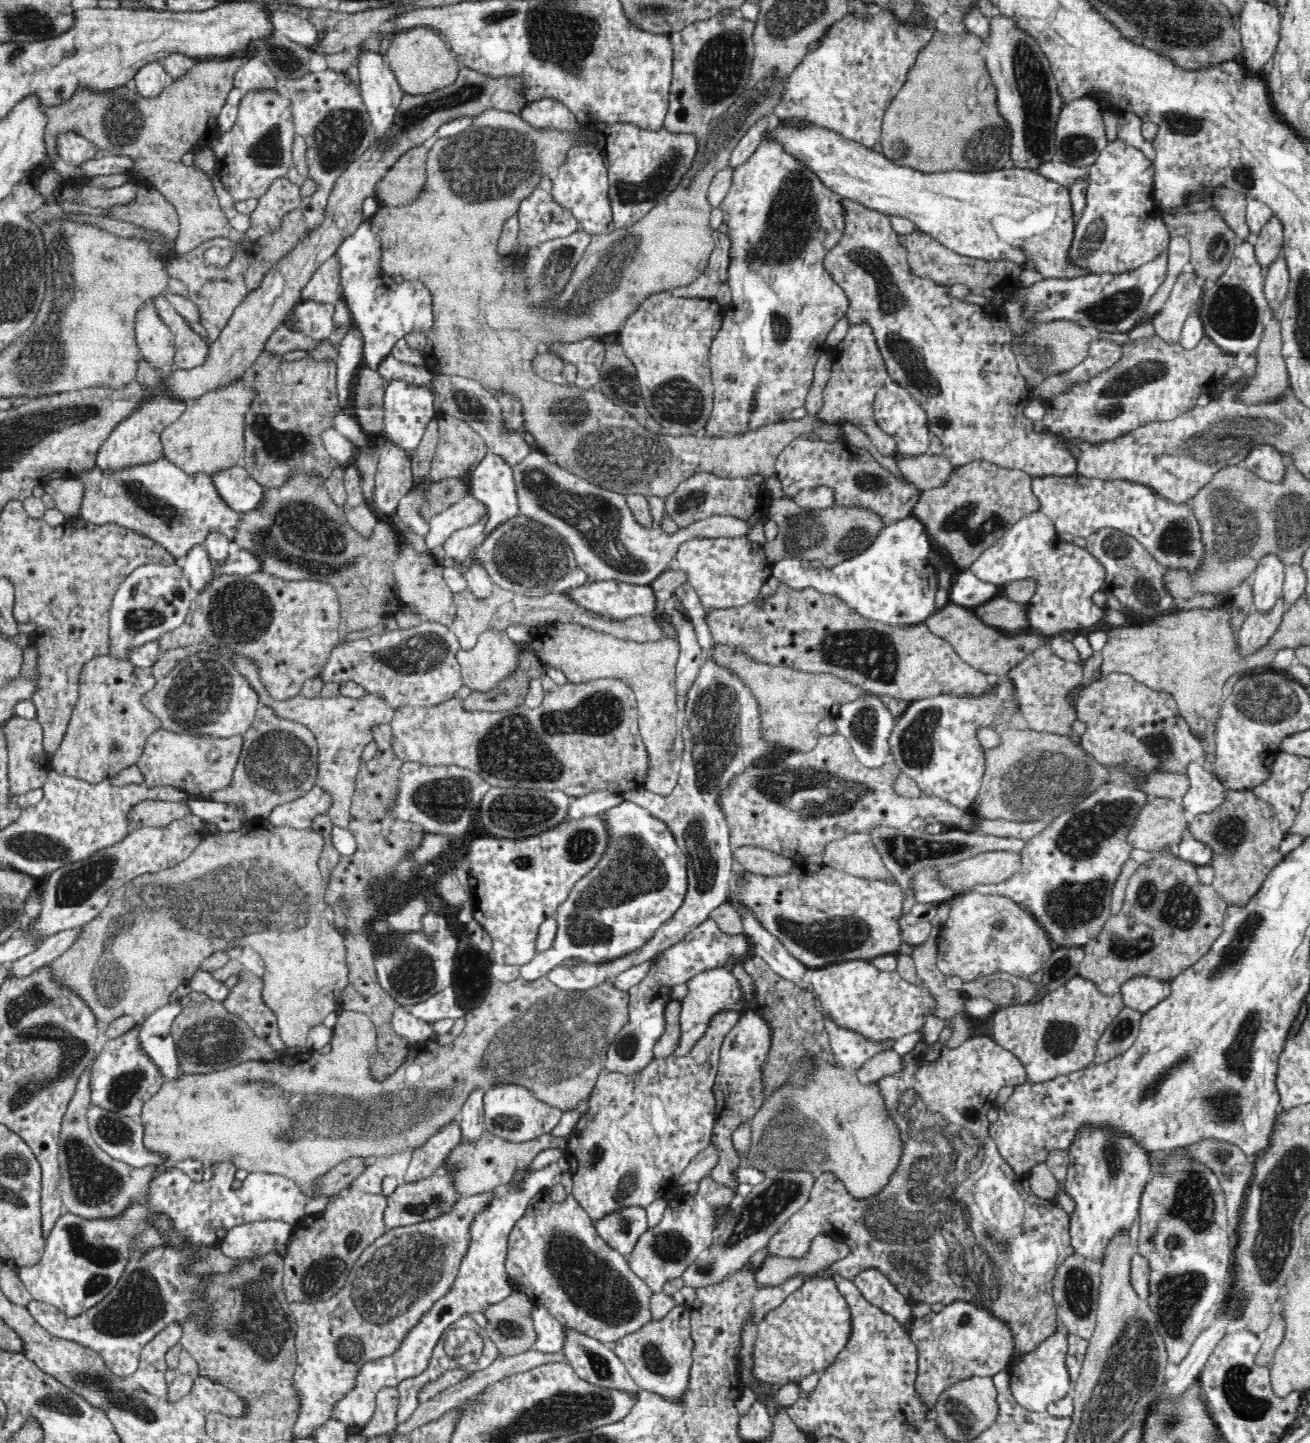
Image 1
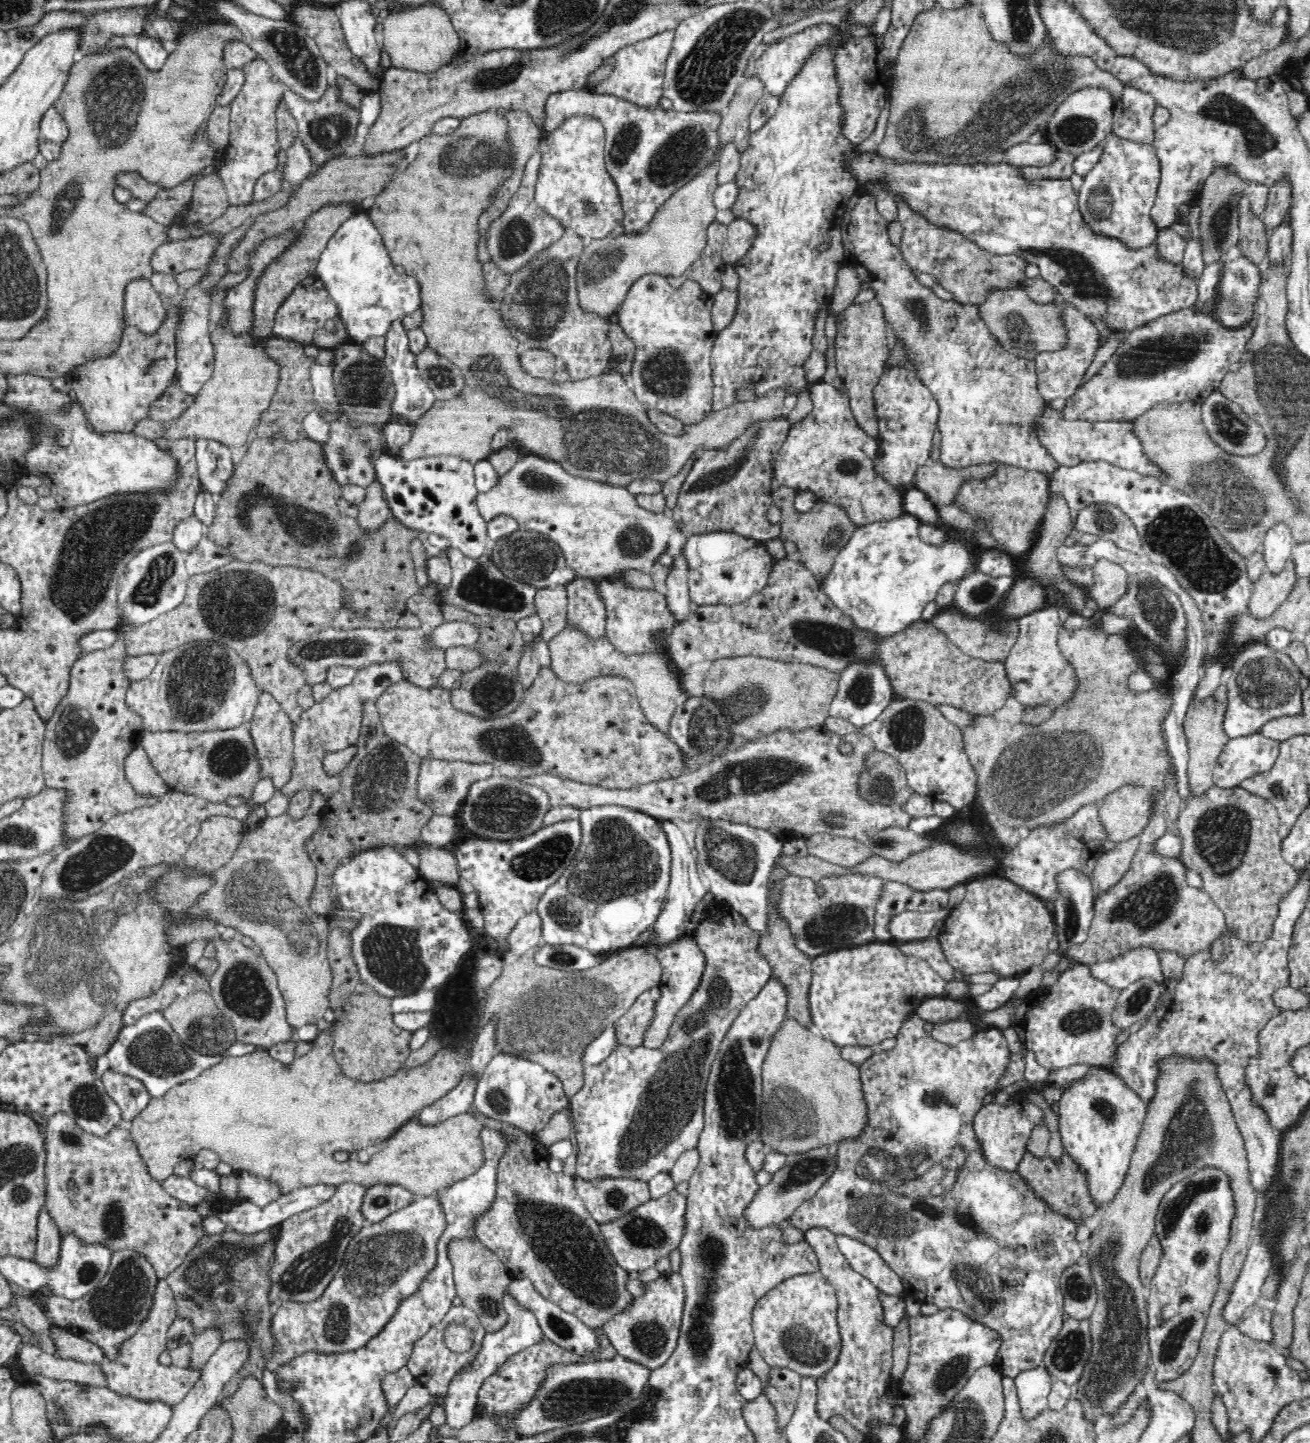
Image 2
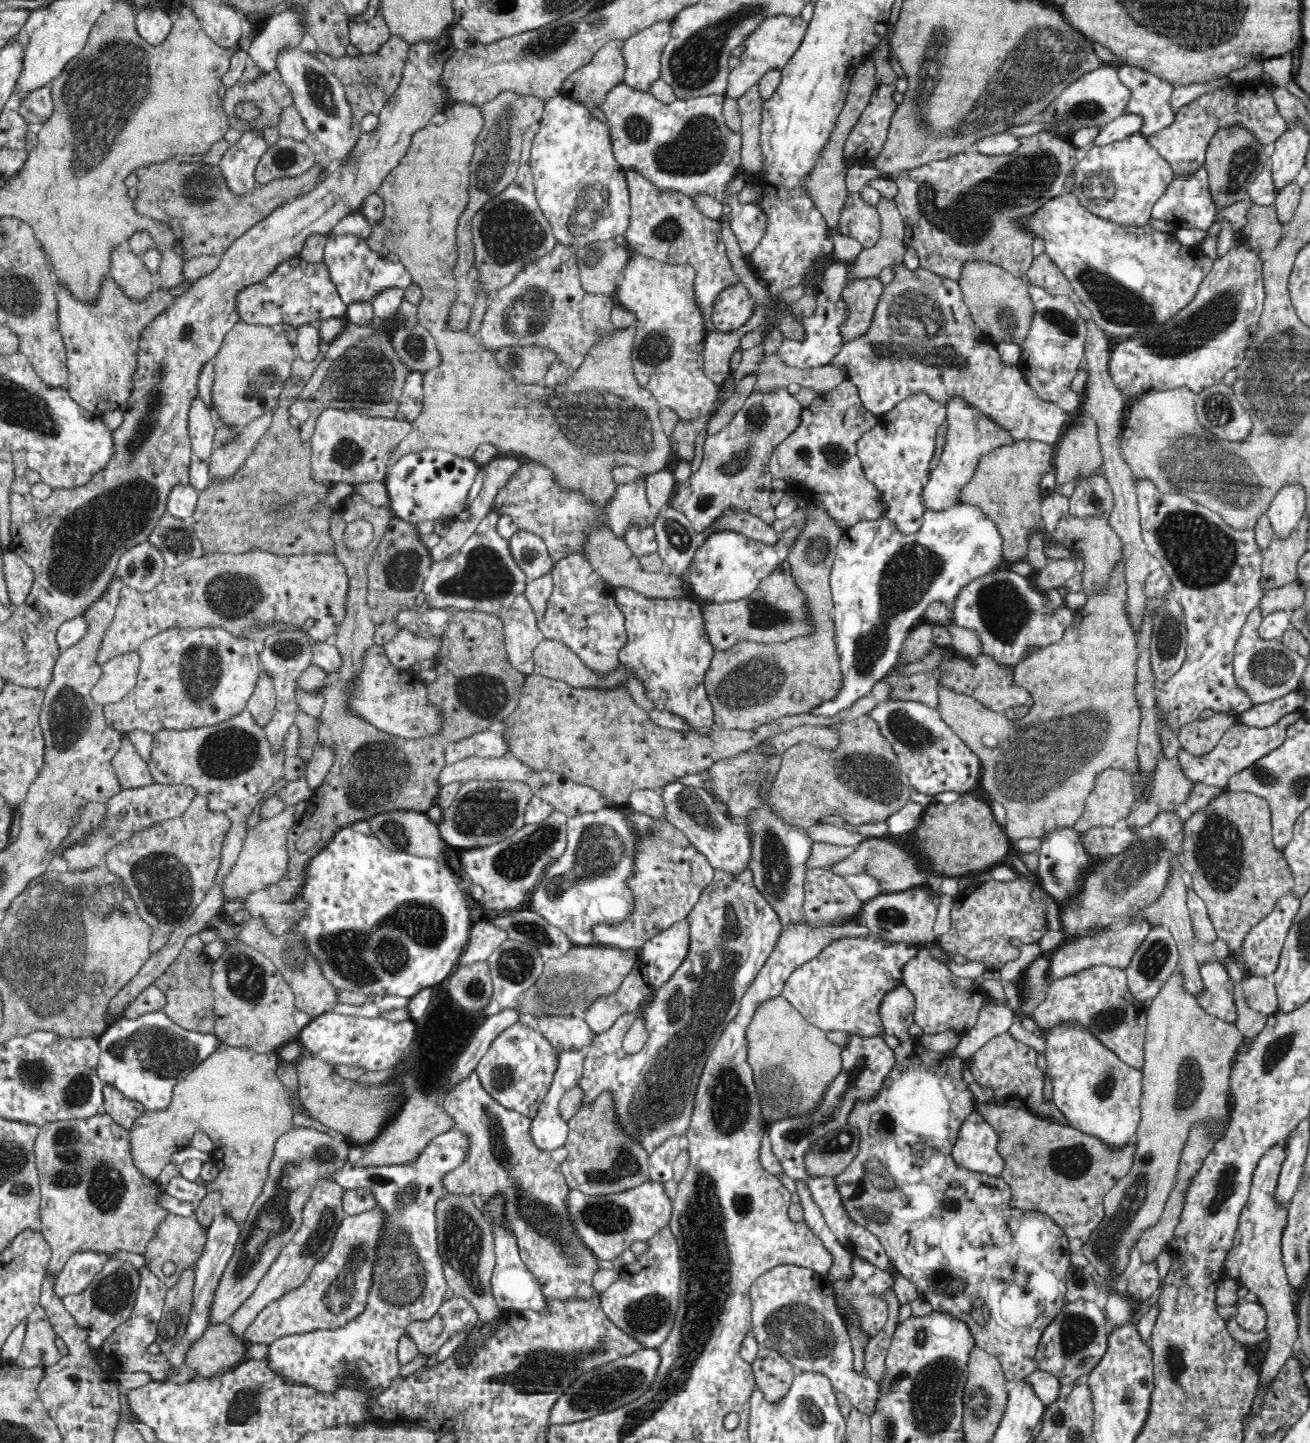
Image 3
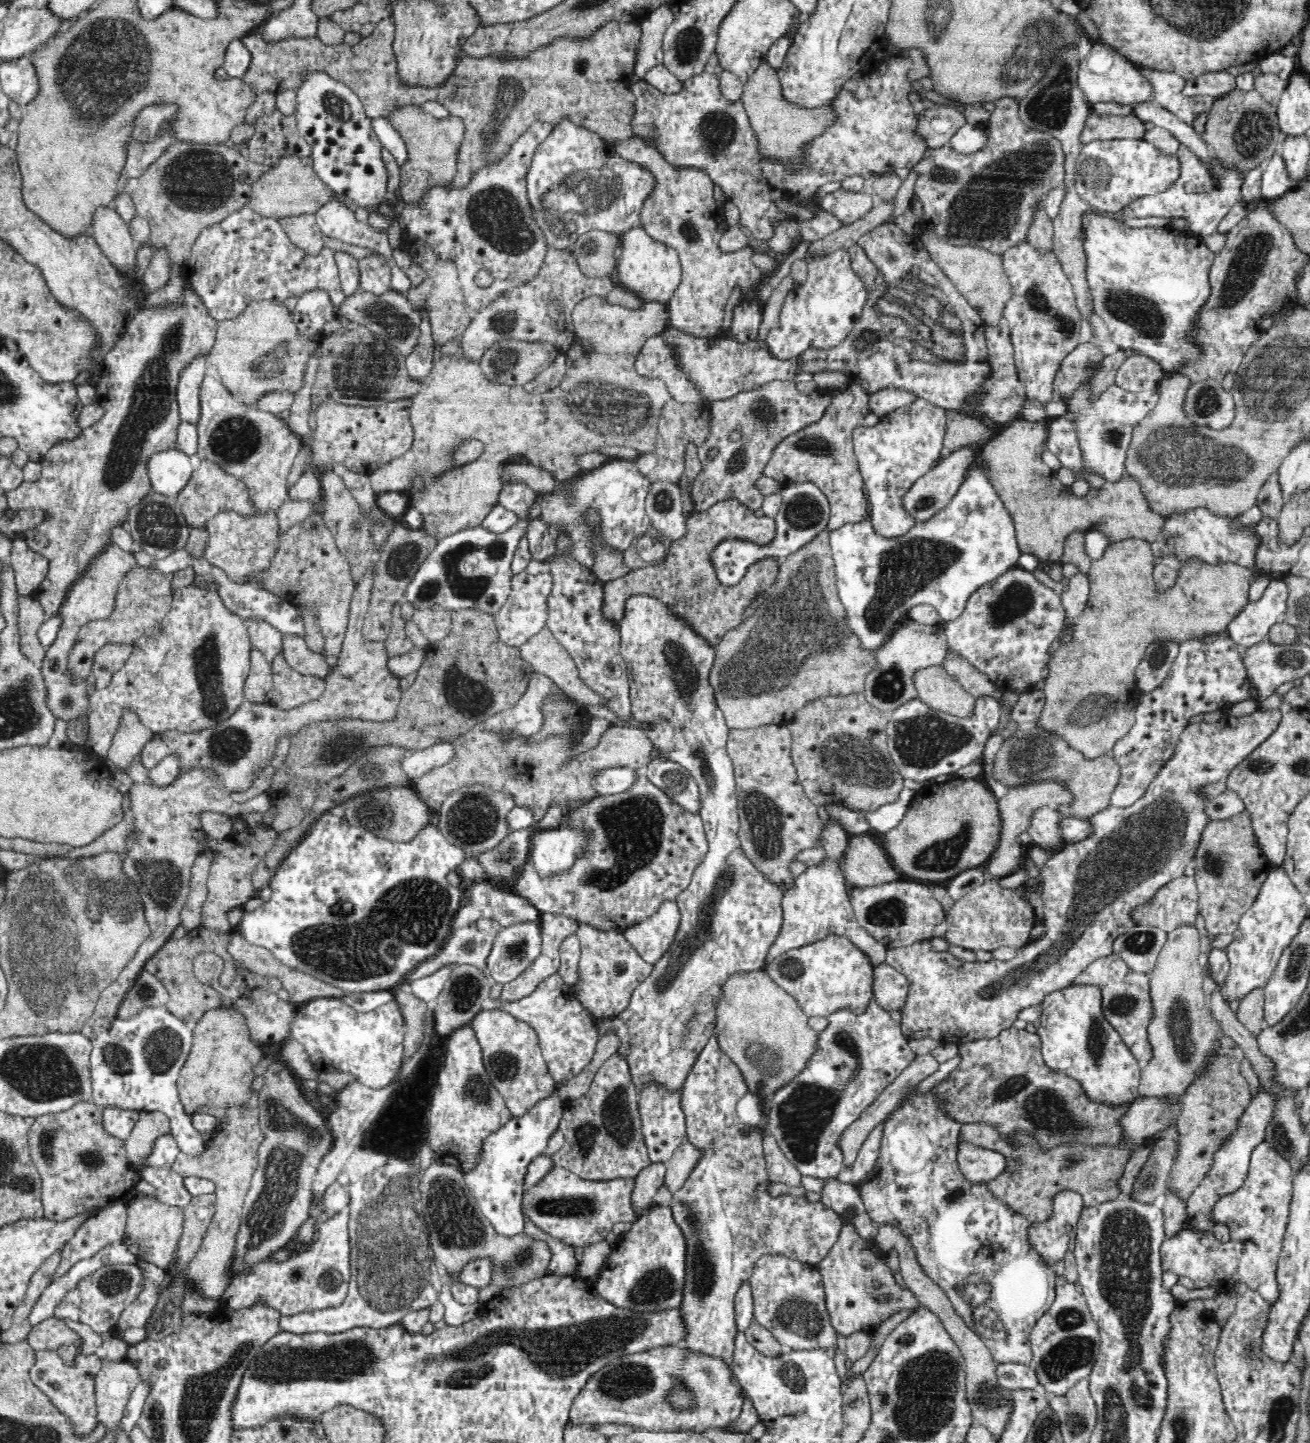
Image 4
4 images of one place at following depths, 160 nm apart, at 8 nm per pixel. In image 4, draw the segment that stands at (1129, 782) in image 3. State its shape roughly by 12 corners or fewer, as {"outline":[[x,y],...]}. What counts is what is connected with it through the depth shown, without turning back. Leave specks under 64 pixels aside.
{"outline":[[1048,732],[1014,738],[993,760],[994,783],[1054,780],[1072,797],[1056,808],[1086,819],[1109,808],[1114,758],[1089,757]]}

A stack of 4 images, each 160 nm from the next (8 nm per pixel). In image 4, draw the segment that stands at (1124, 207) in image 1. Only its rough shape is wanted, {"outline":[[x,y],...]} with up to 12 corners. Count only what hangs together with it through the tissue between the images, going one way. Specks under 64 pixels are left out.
{"outline":[[1092,140],[1074,162],[1080,198],[1101,214],[1164,192],[1176,154]]}

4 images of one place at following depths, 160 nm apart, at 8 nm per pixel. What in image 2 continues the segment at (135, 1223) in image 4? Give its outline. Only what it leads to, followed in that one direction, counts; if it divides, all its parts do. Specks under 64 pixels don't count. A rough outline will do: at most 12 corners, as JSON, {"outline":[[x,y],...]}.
{"outline":[[270,1229],[205,1233],[166,1280],[193,1334],[218,1327],[248,1360],[274,1350]]}

